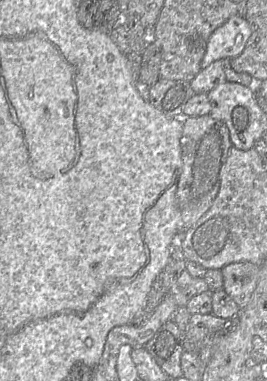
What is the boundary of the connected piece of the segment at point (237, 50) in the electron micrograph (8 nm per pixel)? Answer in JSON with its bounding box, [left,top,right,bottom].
[201,16,250,69]

